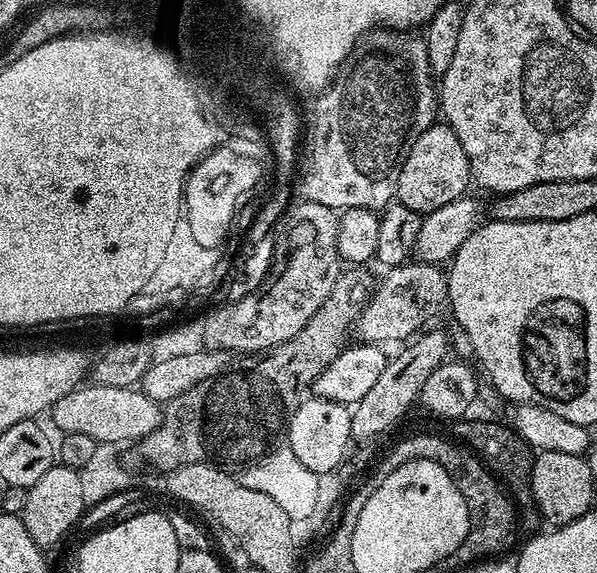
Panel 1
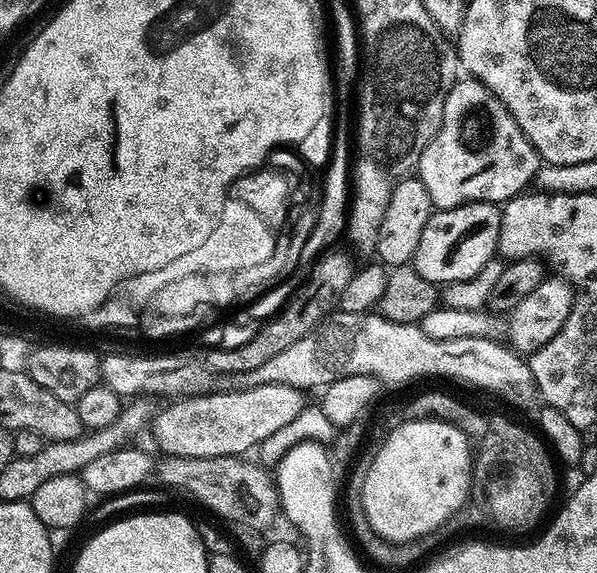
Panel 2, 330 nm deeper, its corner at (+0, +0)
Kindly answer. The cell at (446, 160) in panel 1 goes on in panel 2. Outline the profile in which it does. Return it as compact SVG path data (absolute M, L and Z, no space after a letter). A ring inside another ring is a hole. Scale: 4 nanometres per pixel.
M460 78L446 98L442 126L438 134L432 139L430 146L422 150L418 178L426 186L437 209L479 203L500 206L512 197L521 195L535 181L536 172L541 167L539 153L508 112L507 106L482 81Z

